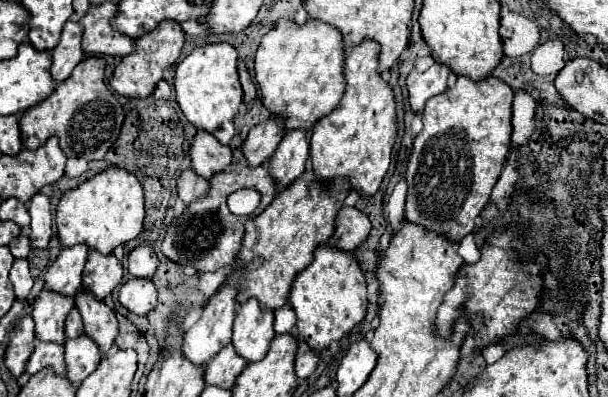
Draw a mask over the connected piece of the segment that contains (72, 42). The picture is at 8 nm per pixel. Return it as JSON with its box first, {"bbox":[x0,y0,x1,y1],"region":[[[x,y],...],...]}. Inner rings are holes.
{"bbox":[50,21,84,83],"region":[[[68,21],[62,29],[60,43],[52,49],[52,67],[50,75],[56,83],[62,83],[70,77],[72,69],[82,61],[84,53],[80,47],[82,41],[82,27],[78,21]]]}

